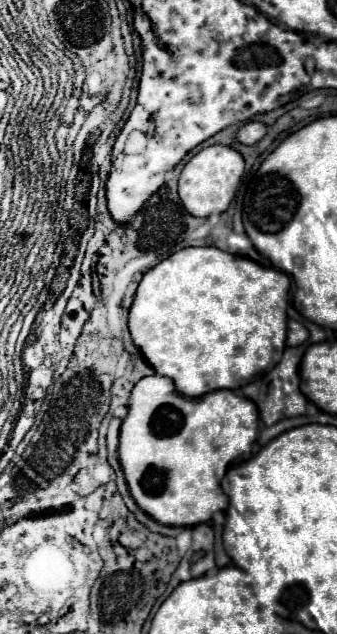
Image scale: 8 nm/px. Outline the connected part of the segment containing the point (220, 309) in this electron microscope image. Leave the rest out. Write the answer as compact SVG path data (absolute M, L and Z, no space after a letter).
M187 247L149 269L129 311L129 331L157 375L173 379L185 397L201 397L217 389L239 389L281 361L287 333L289 275L261 267L247 257L235 257L217 247Z

